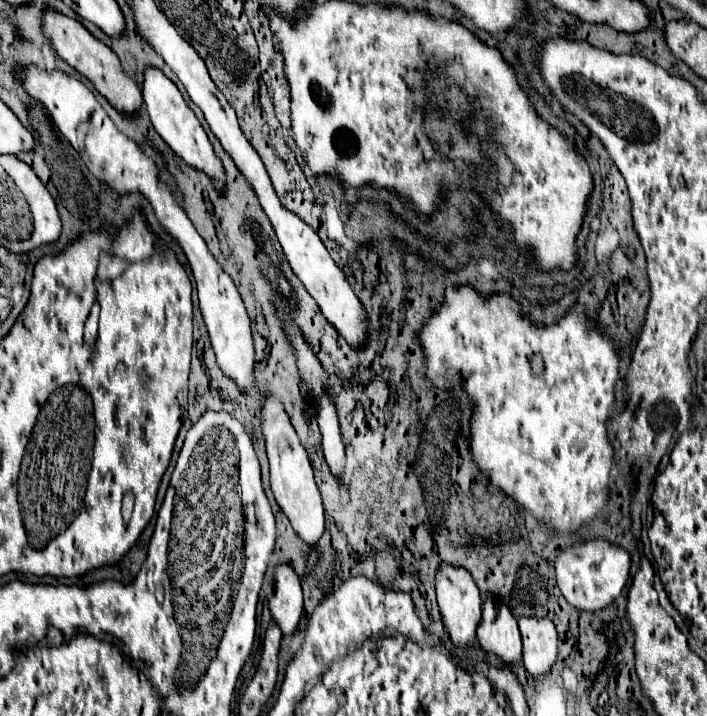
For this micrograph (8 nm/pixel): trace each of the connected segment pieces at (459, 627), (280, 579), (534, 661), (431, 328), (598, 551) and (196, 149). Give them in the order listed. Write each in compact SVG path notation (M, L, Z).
M440 563L436 571L436 597L444 617L444 625L448 629L450 639L456 645L466 645L476 641L476 627L480 623L480 591L472 579L472 575L464 567L454 567L448 563Z
M280 563L274 569L274 595L268 601L270 613L284 635L296 631L300 617L304 615L302 609L302 587L300 579L294 573L290 563Z
M520 617L518 619L522 647L524 647L524 667L536 677L552 671L556 663L558 637L554 623L546 617Z
M454 287L446 291L446 303L444 307L430 315L420 331L420 341L424 347L426 355L426 377L432 381L434 389L444 387L444 383L454 383L454 375L462 379L468 399L474 403L474 415L472 415L472 459L476 465L488 473L492 479L492 485L496 489L502 489L508 497L512 497L518 507L524 507L532 511L536 519L542 523L550 523L554 529L572 533L572 529L580 527L582 523L588 523L602 511L608 503L608 485L612 479L618 477L618 471L614 469L614 457L612 457L612 447L608 443L608 433L606 433L606 421L610 415L618 409L618 401L614 399L614 381L618 379L618 353L614 347L614 341L606 335L600 333L596 325L588 327L586 315L580 307L570 309L558 323L550 327L536 327L532 325L522 313L518 303L508 297L508 295L490 295L490 297L480 297L472 287Z
M586 539L570 547L562 547L554 561L556 585L570 605L576 609L596 611L608 607L630 581L630 555L606 539Z
M148 67L144 73L144 85L142 85L142 95L144 95L144 105L146 111L150 115L150 121L156 129L156 133L166 141L166 145L180 157L186 161L186 165L206 173L206 177L212 181L214 189L218 193L226 193L226 175L224 175L224 167L222 161L216 157L206 131L202 129L200 121L196 119L194 111L186 105L186 101L182 99L178 87L156 67Z

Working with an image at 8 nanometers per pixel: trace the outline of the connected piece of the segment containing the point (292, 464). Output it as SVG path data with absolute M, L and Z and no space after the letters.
M266 395L262 401L262 413L260 413L260 423L262 423L262 437L266 443L266 457L270 463L270 487L276 497L278 507L282 513L290 519L294 531L310 545L316 545L316 541L324 535L324 507L322 499L318 493L318 487L314 483L314 473L308 461L308 455L304 447L298 441L298 435L282 407L282 403Z

